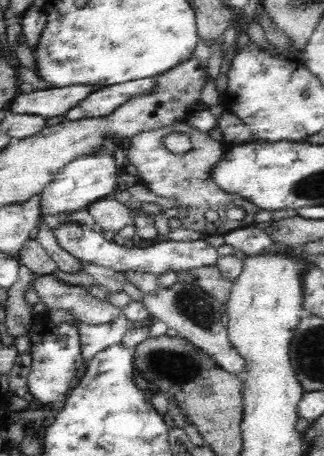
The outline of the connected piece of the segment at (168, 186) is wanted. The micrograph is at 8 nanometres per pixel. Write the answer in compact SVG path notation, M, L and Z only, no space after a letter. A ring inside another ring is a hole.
M185 121L137 134L130 139L130 143L126 163L129 170L138 170L140 176L137 181L133 182L142 184L142 181L145 180L148 189L153 194L163 196L163 198L173 198L175 200L173 206L177 206L177 210L179 210L178 218L183 227L200 232L204 236L212 234L225 236L232 230L254 224L254 216L260 211L260 208L249 202L247 198L243 198L241 194L232 195L226 190L221 190L218 183L214 181L214 168L225 158L225 151L230 144L225 146L223 142L217 142L217 137L213 133L199 131ZM171 132L183 132L189 135L192 149L183 156L169 152L160 141ZM231 204L244 209L243 219L233 221L227 217L226 209ZM209 210L215 210L219 214L215 222L207 220L205 214Z

